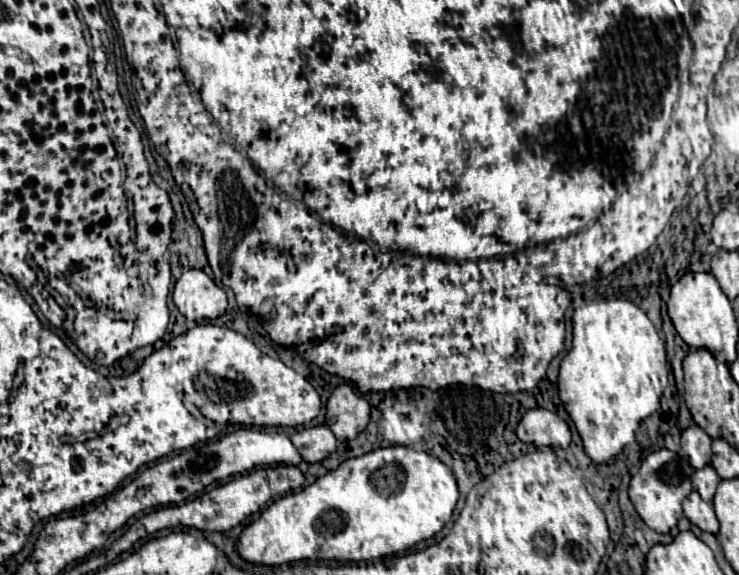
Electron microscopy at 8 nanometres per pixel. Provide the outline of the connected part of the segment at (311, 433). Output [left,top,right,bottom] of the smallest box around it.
[290,425,336,463]

